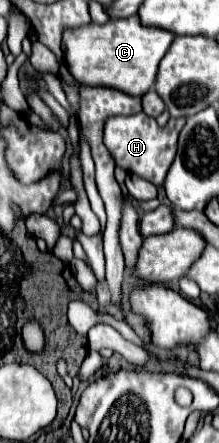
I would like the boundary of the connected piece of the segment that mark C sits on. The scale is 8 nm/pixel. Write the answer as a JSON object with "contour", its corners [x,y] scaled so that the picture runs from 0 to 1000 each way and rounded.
{"contour":[[[589,36],[507,41],[470,59],[416,50],[397,63],[297,68],[288,117],[297,144],[352,185],[498,194],[598,217],[653,217],[653,208],[699,199],[726,135],[763,122],[790,90],[790,72],[763,72],[753,63],[671,63],[644,54],[635,36]]]}

